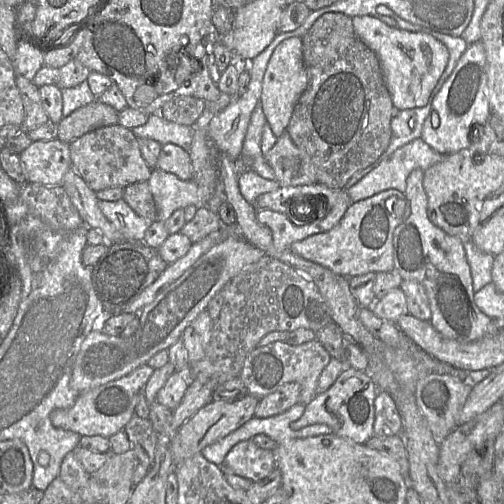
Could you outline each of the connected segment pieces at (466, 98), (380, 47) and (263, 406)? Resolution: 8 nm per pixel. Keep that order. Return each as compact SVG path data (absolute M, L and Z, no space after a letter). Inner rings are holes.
M479 41L467 47L453 72L437 93L432 102L432 110L423 123L420 138L442 155L470 148L475 129L489 123L491 109L487 96L487 81L486 52L484 45ZM433 112L440 117L440 124L436 128L431 123Z
M369 15L355 16L352 21L358 37L379 59L393 105L399 110L424 107L448 64L446 46L428 33L390 27Z
M296 382L286 383L275 392L260 399L254 416L268 418L284 413L299 403L301 387Z

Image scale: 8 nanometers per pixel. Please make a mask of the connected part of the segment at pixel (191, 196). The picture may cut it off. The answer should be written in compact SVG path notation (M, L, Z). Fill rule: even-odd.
M154 168L148 183L156 206L156 220L166 221L180 208L205 206L199 199L194 180L183 181L172 173Z

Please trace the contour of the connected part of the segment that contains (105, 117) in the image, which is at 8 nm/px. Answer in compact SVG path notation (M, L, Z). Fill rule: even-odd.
M95 100L62 118L56 125L58 138L70 144L88 132L118 124L118 113L112 106Z

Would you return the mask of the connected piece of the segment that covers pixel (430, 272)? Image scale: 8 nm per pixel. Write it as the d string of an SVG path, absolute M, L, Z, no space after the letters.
M414 169L407 177L404 192L410 206L410 214L395 228L393 233L394 269L403 280L414 280L423 285L430 305L432 326L447 338L460 342L472 342L499 332L494 320L480 311L474 303L471 270L462 240L451 236L430 221L427 214L428 197L423 187L424 171Z

